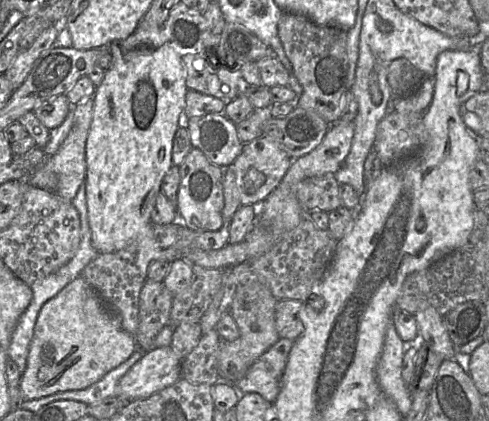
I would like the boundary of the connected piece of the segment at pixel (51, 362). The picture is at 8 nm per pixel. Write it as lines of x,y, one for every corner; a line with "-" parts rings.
79,276
48,300
40,310
34,327
27,366
21,374
20,388
28,400
58,392
86,389
129,359
137,349
134,336
122,327
117,313
105,304
83,277

